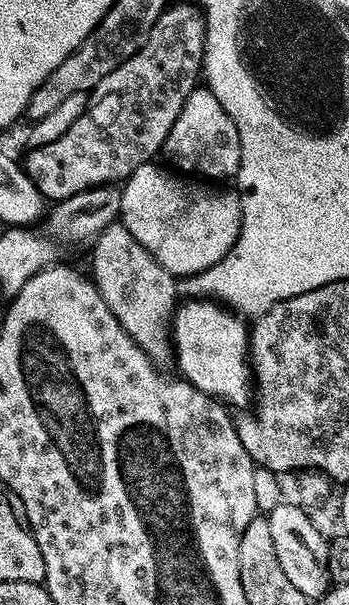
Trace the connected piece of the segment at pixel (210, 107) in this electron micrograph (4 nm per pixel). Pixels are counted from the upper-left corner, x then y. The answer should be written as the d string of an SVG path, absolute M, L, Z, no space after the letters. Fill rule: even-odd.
M196 86L185 105L181 105L181 113L177 113L173 129L169 129L169 137L165 141L162 154L167 155L166 162L176 172L186 173L191 177L219 181L215 179L238 176L241 165L241 137L237 133L237 125L229 117L229 113L221 109L221 101L217 101L217 97L213 97L213 93L206 86Z

